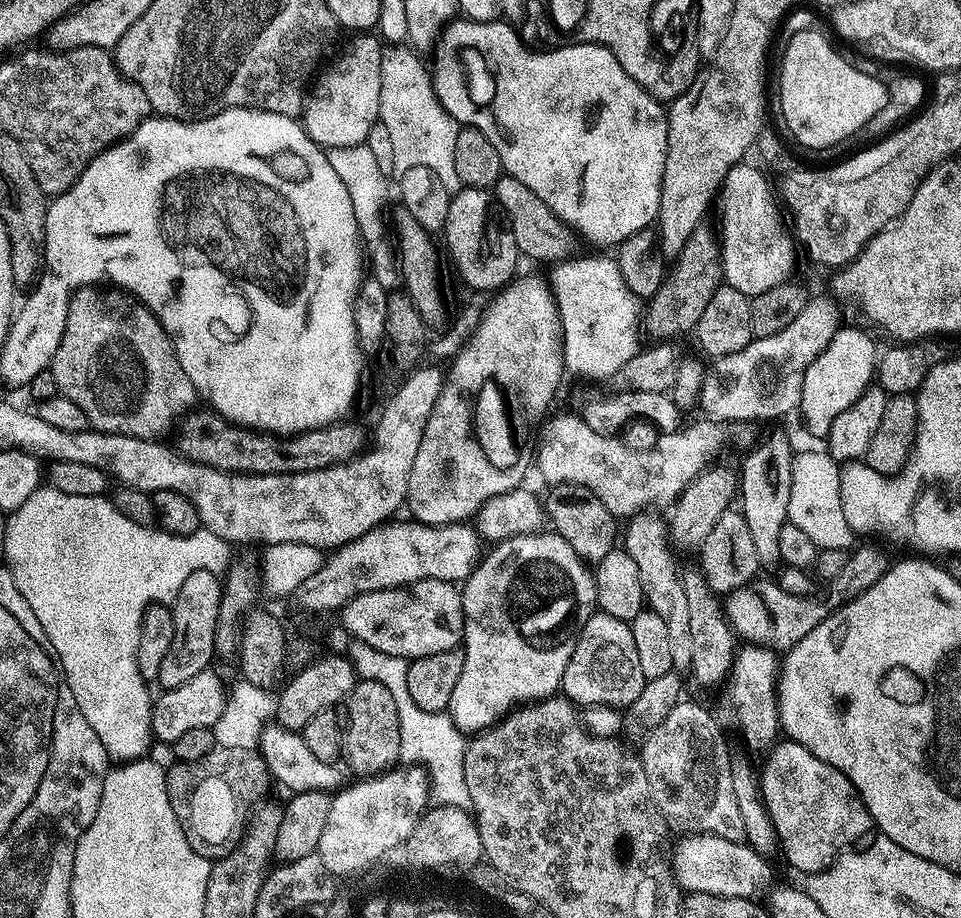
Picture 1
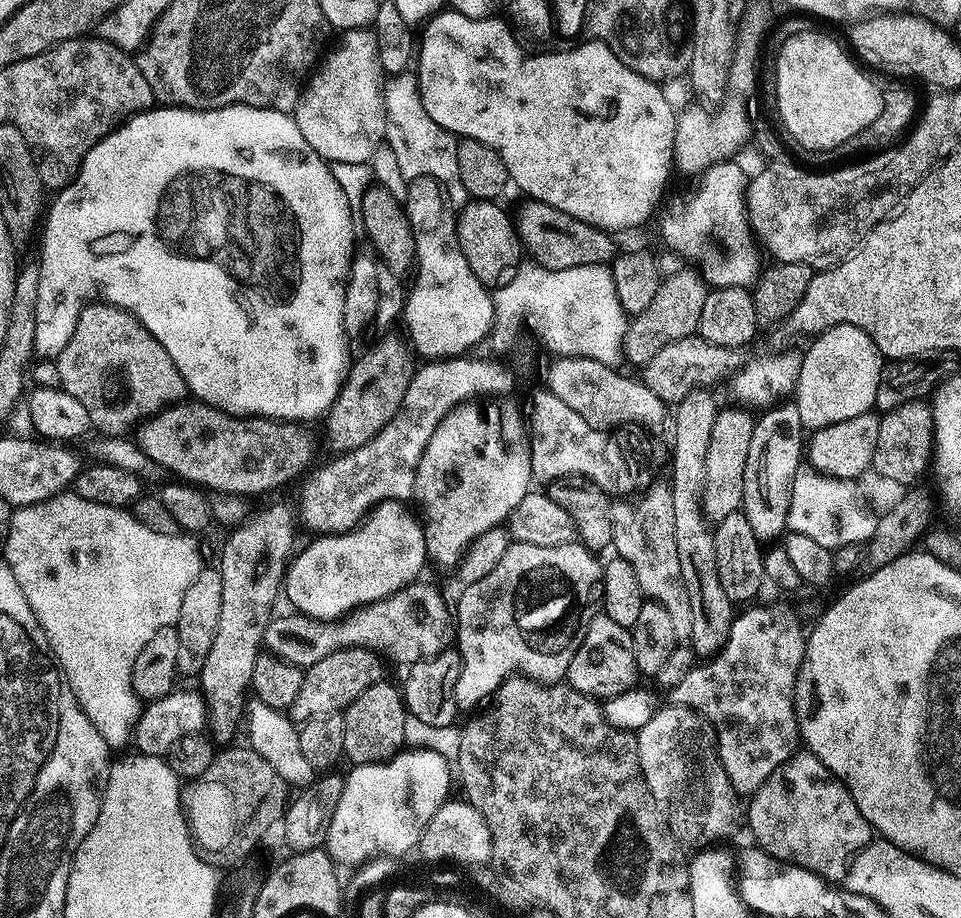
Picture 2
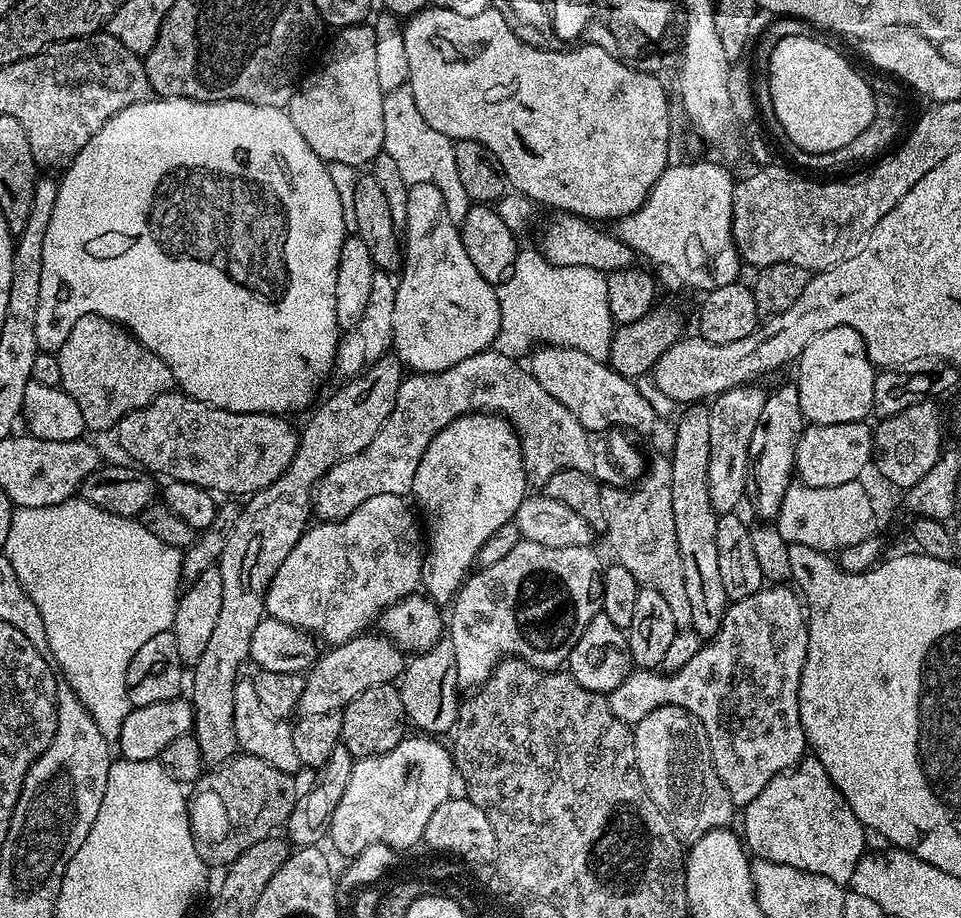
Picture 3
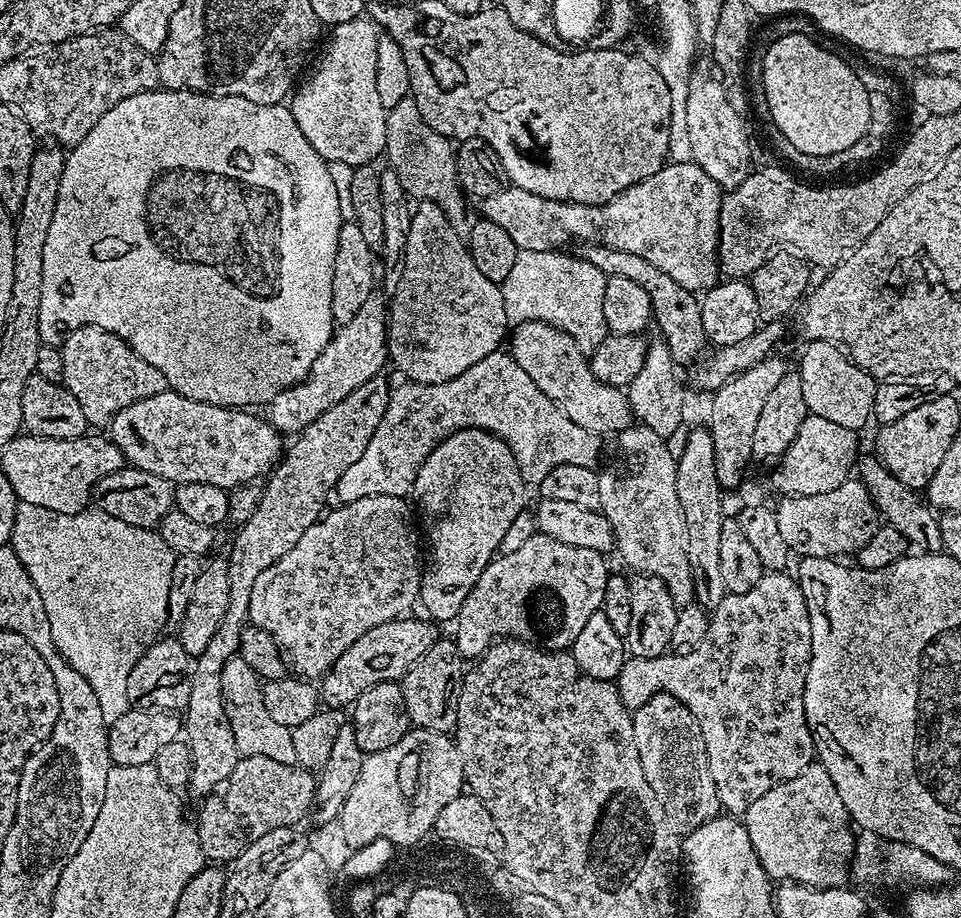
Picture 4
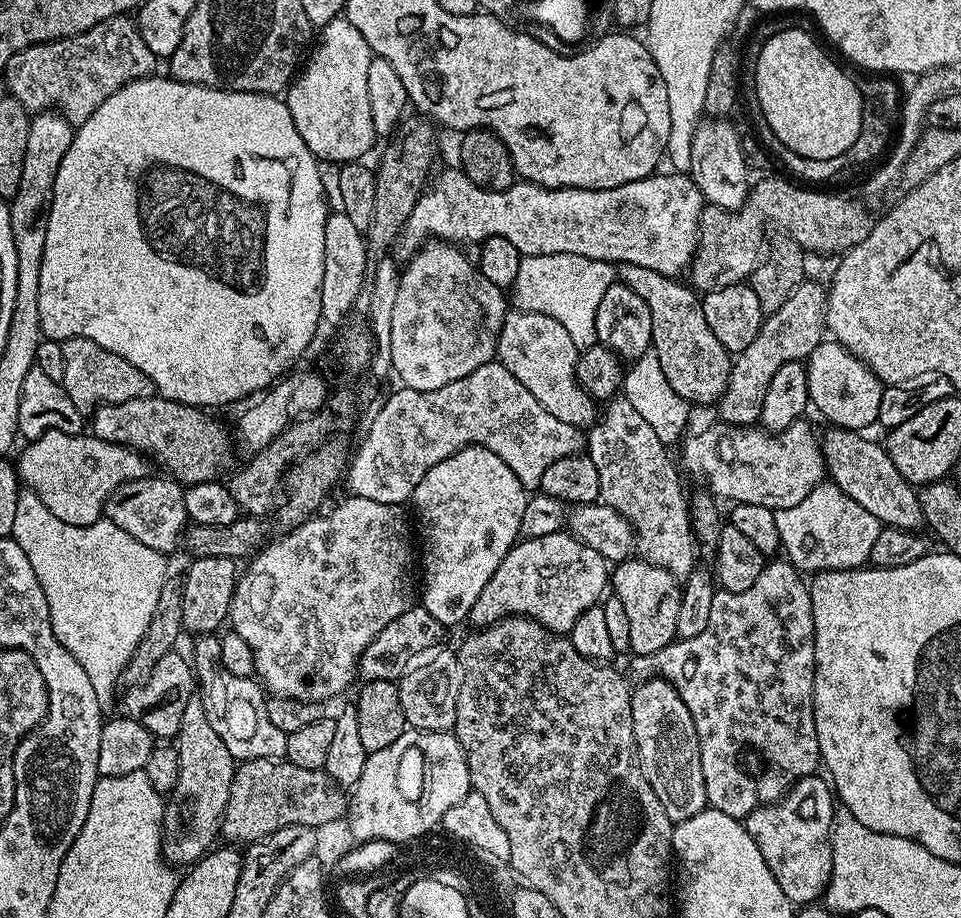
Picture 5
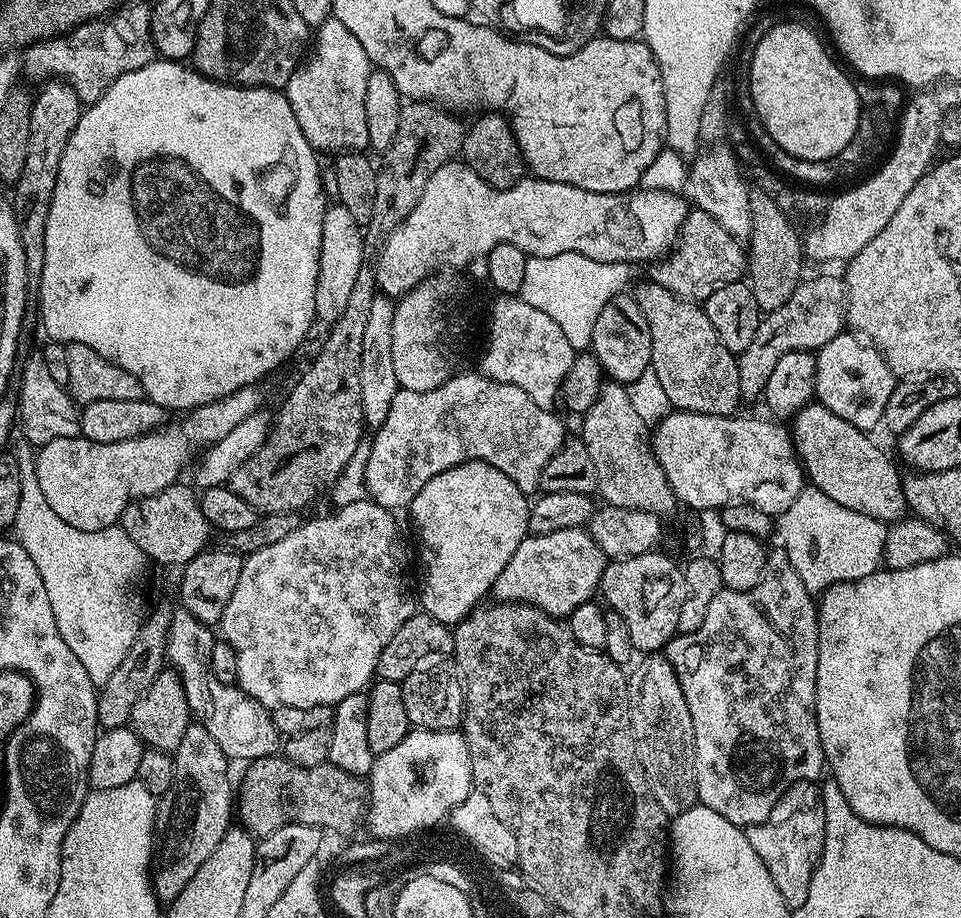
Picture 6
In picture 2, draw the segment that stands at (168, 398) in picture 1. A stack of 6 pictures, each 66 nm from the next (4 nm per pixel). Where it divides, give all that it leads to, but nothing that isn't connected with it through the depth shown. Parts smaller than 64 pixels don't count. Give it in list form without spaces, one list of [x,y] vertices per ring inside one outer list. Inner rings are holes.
[[[89,302],[80,311],[78,322],[74,326],[74,334],[66,342],[62,354],[55,359],[60,375],[60,387],[74,394],[78,402],[90,414],[92,428],[100,434],[124,434],[135,429],[137,425],[156,415],[163,408],[171,408],[185,399],[184,379],[174,366],[174,358],[166,354],[162,342],[146,330],[133,312],[107,302]]]

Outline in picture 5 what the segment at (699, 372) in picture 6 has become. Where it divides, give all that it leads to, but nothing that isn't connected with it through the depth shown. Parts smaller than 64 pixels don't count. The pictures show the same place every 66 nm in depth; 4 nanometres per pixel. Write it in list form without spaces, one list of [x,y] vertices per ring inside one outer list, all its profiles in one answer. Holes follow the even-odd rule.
[[[620,264],[618,276],[639,297],[644,298],[650,308],[650,319],[653,323],[651,349],[657,352],[670,386],[692,406],[697,406],[697,404],[715,405],[719,401],[720,395],[728,389],[733,357],[724,349],[722,342],[718,342],[718,338],[714,338],[714,330],[710,330],[710,325],[706,322],[701,297],[687,283],[679,284],[681,282],[679,279],[658,274],[658,270],[650,270],[650,266]]]

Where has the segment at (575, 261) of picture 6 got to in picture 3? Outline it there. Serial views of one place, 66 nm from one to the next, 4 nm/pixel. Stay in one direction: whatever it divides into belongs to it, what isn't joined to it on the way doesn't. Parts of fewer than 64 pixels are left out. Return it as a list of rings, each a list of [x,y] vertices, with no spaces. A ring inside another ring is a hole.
[[[517,251],[511,271],[496,288],[500,303],[500,329],[495,351],[520,358],[533,336],[548,346],[582,350],[590,358],[607,361],[614,321],[607,300],[605,273],[582,266],[554,266],[539,251]]]

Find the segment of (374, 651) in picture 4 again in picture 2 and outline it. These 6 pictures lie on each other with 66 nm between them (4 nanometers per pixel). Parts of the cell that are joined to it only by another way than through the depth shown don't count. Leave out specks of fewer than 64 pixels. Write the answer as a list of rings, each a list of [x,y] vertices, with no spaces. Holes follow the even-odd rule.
[[[357,647],[340,648],[320,662],[314,662],[306,668],[302,686],[298,686],[298,694],[294,694],[292,704],[286,709],[287,717],[299,726],[316,716],[343,713],[350,702],[354,702],[354,698],[358,698],[358,694],[366,690],[366,686],[381,680],[380,662],[382,663],[381,657],[372,650]]]

